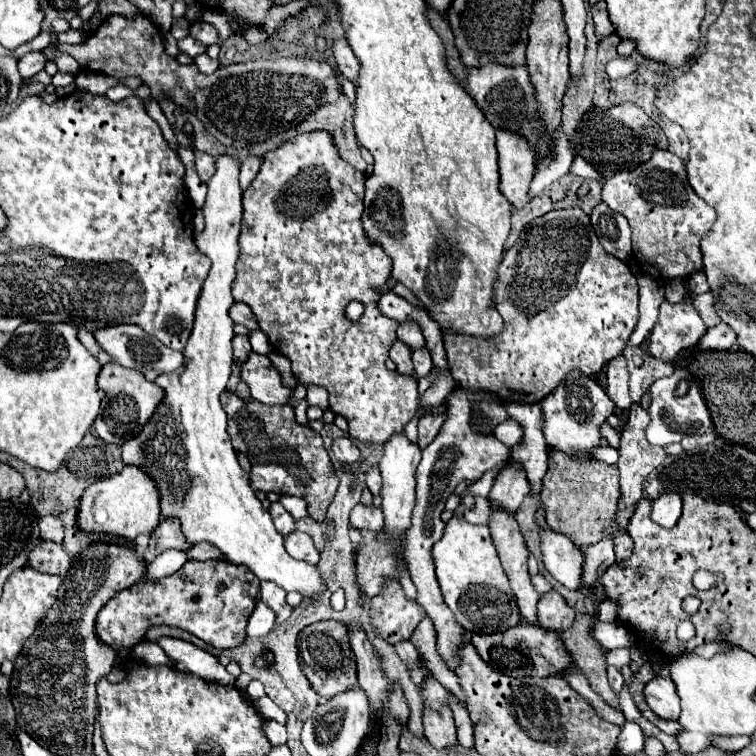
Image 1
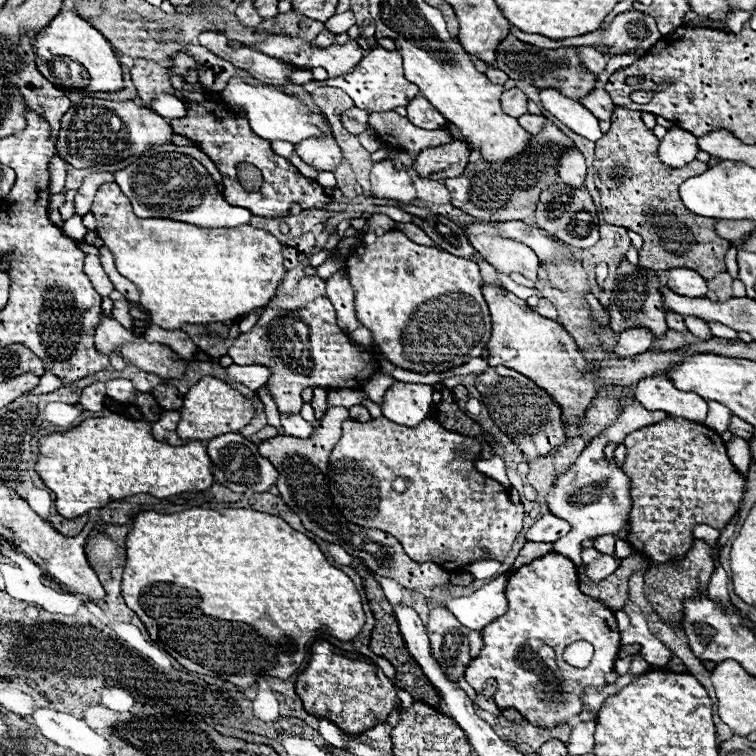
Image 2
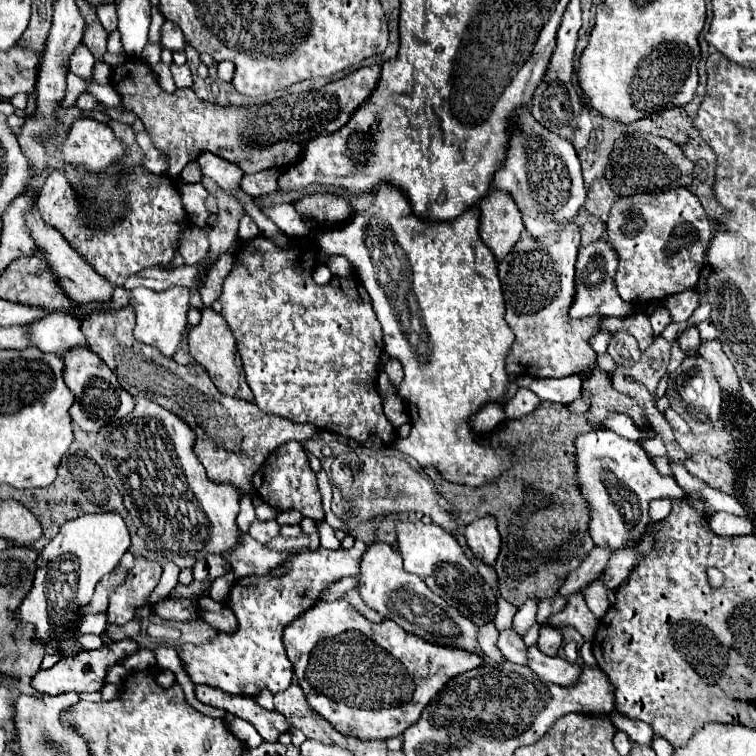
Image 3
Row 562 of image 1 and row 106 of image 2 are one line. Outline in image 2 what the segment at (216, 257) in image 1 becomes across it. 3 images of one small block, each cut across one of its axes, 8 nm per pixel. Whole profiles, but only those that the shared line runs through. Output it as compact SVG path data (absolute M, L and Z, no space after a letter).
M238 76L230 78L228 86L222 90L222 100L236 110L244 110L244 116L250 120L250 128L266 140L286 140L298 144L308 138L324 138L332 134L328 120L322 114L306 108L306 104L302 104L296 96L288 96L268 86L244 84Z

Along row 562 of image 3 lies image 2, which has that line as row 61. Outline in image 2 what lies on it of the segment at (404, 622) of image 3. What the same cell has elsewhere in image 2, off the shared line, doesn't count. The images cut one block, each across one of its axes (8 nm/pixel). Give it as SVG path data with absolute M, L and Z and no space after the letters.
M374 46L360 60L360 64L350 74L346 74L346 76L330 78L330 80L324 82L312 81L302 85L303 89L309 93L312 93L320 86L342 88L354 100L354 104L358 108L366 110L368 114L372 114L372 112L388 112L388 110L394 110L398 106L408 106L408 102L420 94L420 88L404 78L400 52L398 50L390 52L390 50L382 48L382 46Z

